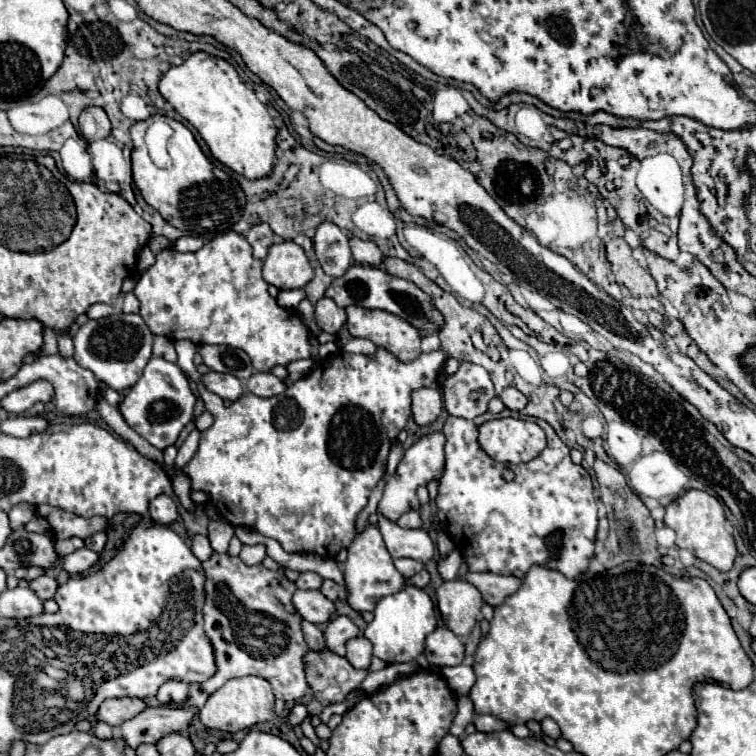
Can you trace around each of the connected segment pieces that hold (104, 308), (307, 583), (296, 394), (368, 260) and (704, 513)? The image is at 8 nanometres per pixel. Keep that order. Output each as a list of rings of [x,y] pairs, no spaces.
[[[96,303],[96,305],[92,305],[92,307],[86,311],[88,319],[100,319],[100,317],[104,317],[104,315],[110,315],[110,313],[112,313],[112,307],[110,307],[110,305],[104,305],[104,303]]]
[[[300,573],[298,581],[296,581],[296,587],[298,589],[320,589],[322,581],[324,579],[318,573]]]
[[[176,341],[174,347],[178,353],[176,365],[198,385],[206,411],[214,415],[212,427],[201,433],[198,453],[184,467],[184,473],[192,481],[192,489],[206,491],[212,499],[212,507],[216,507],[218,515],[228,523],[272,537],[288,553],[316,553],[328,559],[336,557],[340,549],[348,549],[354,539],[356,515],[368,503],[370,491],[386,473],[392,439],[396,439],[408,423],[410,393],[422,385],[436,387],[446,359],[442,351],[432,351],[430,355],[420,355],[418,359],[404,363],[382,347],[378,347],[372,357],[342,353],[328,357],[312,375],[294,381],[280,397],[260,399],[246,393],[240,401],[224,405],[218,395],[204,387],[200,375],[196,375],[196,365],[192,363],[196,345],[192,341]]]
[[[352,237],[350,239],[350,249],[352,249],[354,261],[360,263],[360,265],[378,267],[382,263],[382,259],[384,259],[382,251],[376,247],[374,241],[362,241],[358,237]]]
[[[690,489],[682,497],[674,499],[666,507],[664,525],[676,531],[676,547],[692,551],[698,559],[710,563],[718,571],[730,571],[732,563],[736,559],[736,543],[734,537],[726,531],[726,517],[724,517],[724,505],[708,495],[706,491]]]

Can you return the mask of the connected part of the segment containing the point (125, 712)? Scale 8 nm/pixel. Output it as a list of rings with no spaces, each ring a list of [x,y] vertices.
[[[106,699],[96,713],[96,721],[104,721],[108,725],[118,727],[120,723],[142,713],[144,709],[146,705],[142,699]]]

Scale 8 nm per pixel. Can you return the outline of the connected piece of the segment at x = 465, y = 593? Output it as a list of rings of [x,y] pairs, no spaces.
[[[460,579],[444,581],[436,589],[436,605],[446,627],[454,635],[464,637],[476,625],[482,607],[482,595],[476,591],[476,587]]]

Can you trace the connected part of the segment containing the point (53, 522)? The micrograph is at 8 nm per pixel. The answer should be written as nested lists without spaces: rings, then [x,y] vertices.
[[[40,505],[38,513],[50,523],[52,533],[56,539],[68,539],[68,537],[80,537],[86,539],[98,531],[106,531],[108,521],[104,517],[78,517],[68,511],[60,511],[50,505]]]

